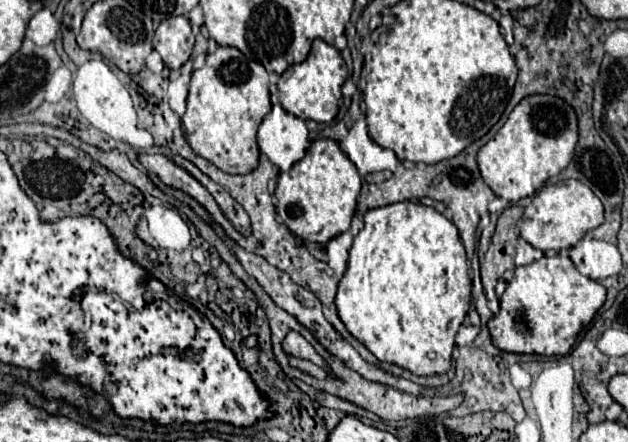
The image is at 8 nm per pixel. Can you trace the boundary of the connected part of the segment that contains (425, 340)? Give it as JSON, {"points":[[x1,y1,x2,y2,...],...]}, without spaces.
{"points":[[402,201,370,209,364,229,354,237,348,269,338,285,336,309,346,329,380,361,394,363,414,375,442,375,450,369,454,337,470,309,472,281,458,229,436,209]]}

